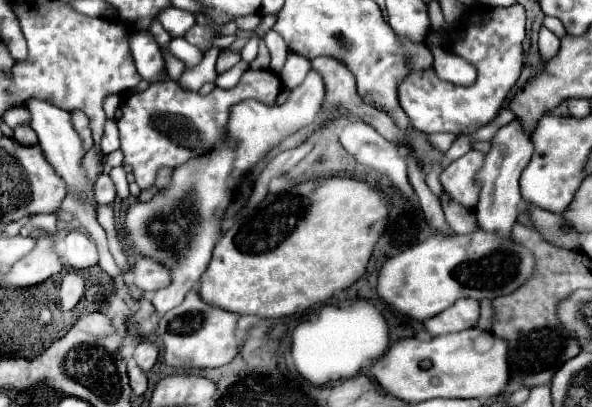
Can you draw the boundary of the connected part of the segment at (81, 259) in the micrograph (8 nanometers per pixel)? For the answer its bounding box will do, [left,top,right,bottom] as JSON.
[63,230,97,270]

